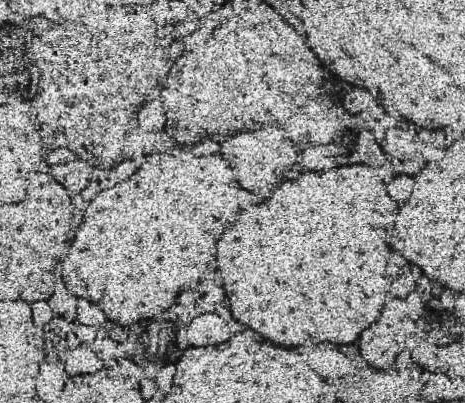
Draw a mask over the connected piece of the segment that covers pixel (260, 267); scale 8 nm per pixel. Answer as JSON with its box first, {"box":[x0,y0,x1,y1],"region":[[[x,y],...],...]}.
{"box":[215,164,399,348],"region":[[[367,164],[339,166],[339,168],[331,168],[327,172],[305,172],[297,182],[283,184],[269,200],[263,200],[261,204],[241,212],[231,228],[228,225],[222,236],[217,240],[215,246],[217,274],[219,279],[222,280],[223,286],[225,286],[227,296],[229,296],[233,316],[241,324],[245,324],[245,326],[253,328],[255,332],[259,332],[263,338],[287,348],[324,342],[351,344],[369,324],[373,324],[373,322],[377,322],[381,318],[381,308],[385,306],[387,292],[389,292],[389,288],[393,284],[393,276],[387,274],[391,248],[385,242],[385,228],[395,222],[397,214],[399,214],[399,204],[389,196],[385,182]]]}

